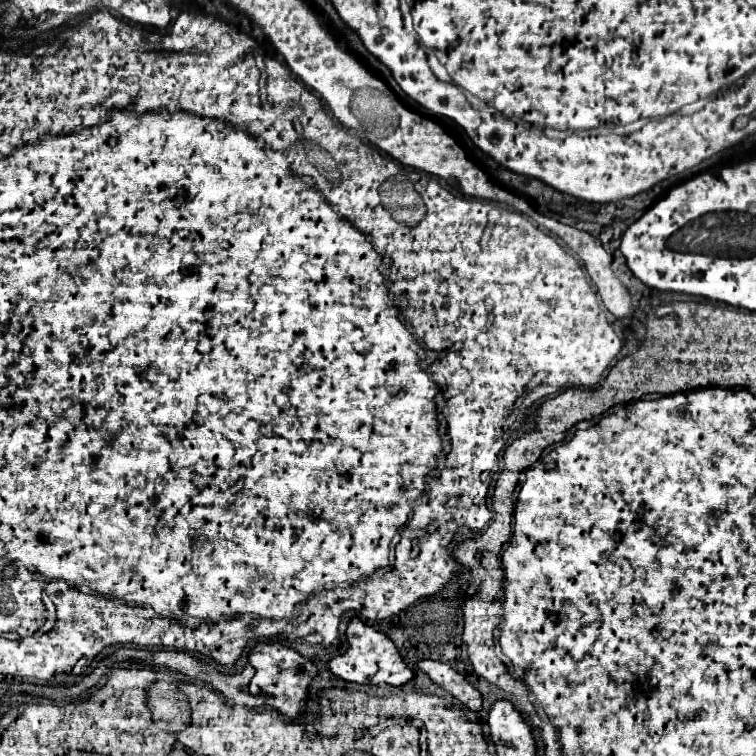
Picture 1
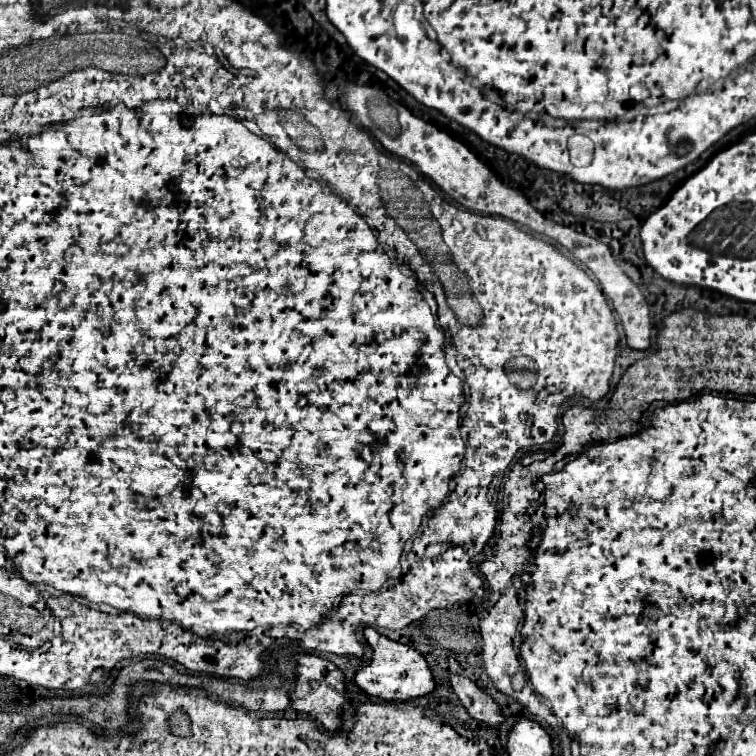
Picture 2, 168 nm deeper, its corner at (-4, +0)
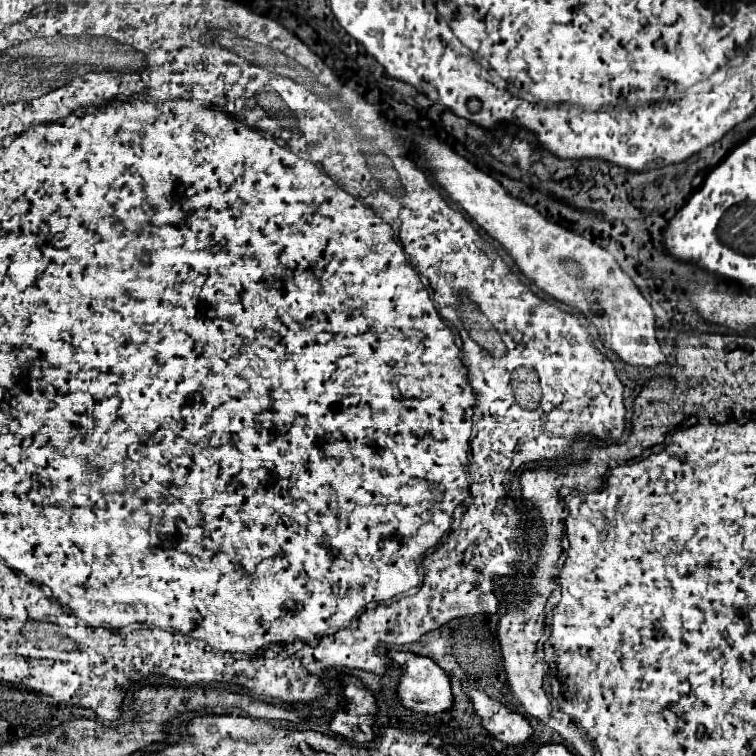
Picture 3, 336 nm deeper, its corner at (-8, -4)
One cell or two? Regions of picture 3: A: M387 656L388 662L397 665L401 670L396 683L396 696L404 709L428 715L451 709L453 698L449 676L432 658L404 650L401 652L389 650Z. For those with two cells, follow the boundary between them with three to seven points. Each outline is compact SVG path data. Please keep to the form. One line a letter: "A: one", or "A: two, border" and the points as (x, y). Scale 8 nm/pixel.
A: one

